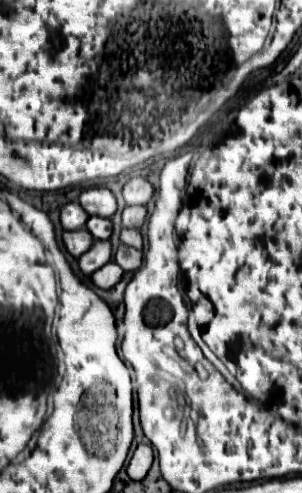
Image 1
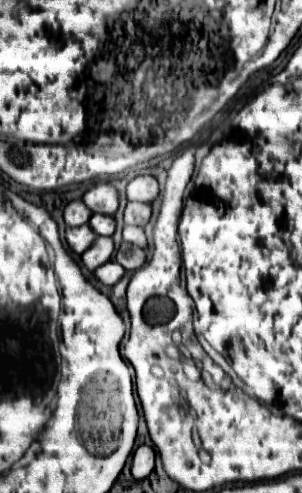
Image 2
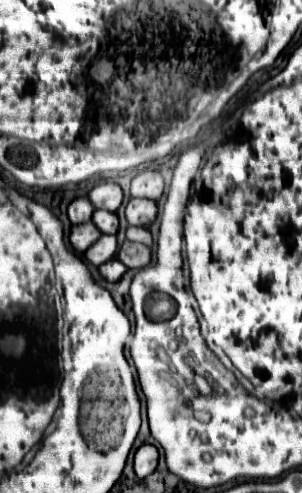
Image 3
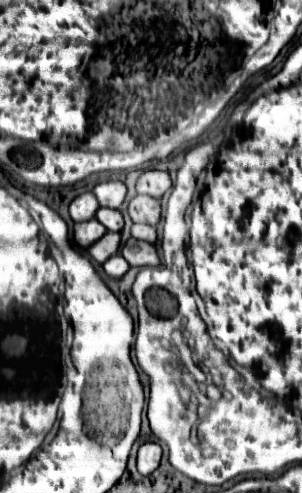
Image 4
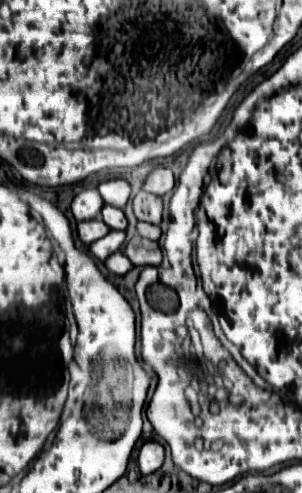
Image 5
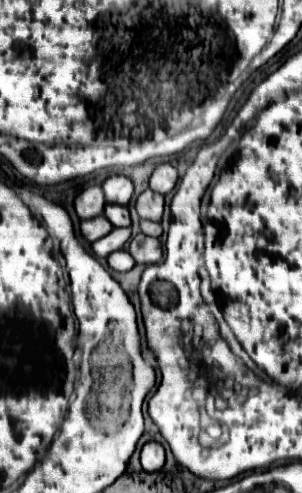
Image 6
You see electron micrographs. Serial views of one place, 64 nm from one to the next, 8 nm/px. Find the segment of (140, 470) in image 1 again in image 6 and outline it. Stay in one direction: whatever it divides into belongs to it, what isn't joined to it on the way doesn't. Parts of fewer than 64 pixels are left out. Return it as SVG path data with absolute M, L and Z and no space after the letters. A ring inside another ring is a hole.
M148 442L148 444L144 444L144 448L142 448L142 454L140 454L140 462L142 462L142 468L146 470L146 472L156 472L156 470L160 470L162 466L164 466L164 448L162 448L162 444L158 444L158 442Z

